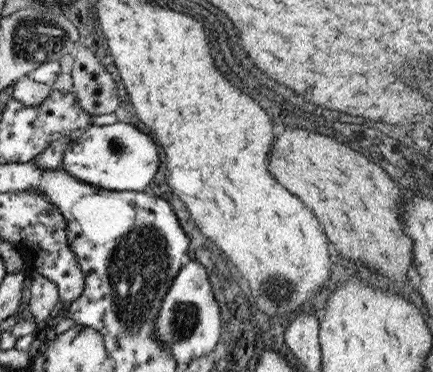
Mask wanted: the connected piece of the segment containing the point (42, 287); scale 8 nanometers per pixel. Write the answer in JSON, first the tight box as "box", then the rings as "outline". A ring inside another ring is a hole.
{"box":[28,273,59,322],"outline":[[[37,273],[31,278],[28,293],[30,293],[29,311],[36,322],[48,317],[54,305],[59,301],[57,287],[54,283]]]}

